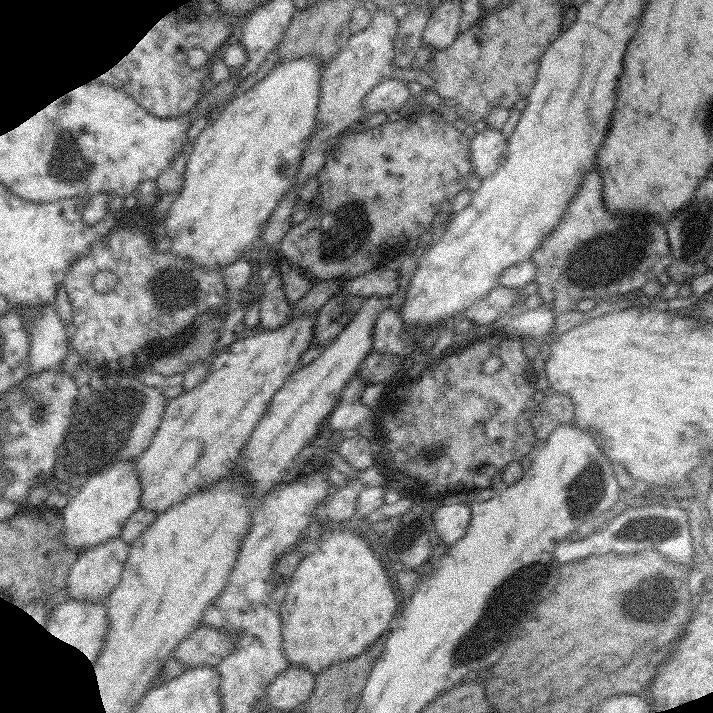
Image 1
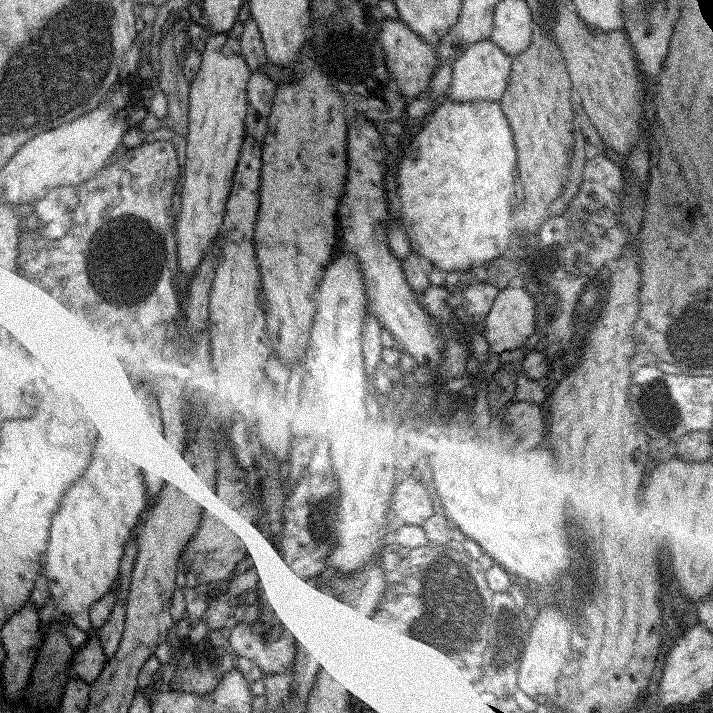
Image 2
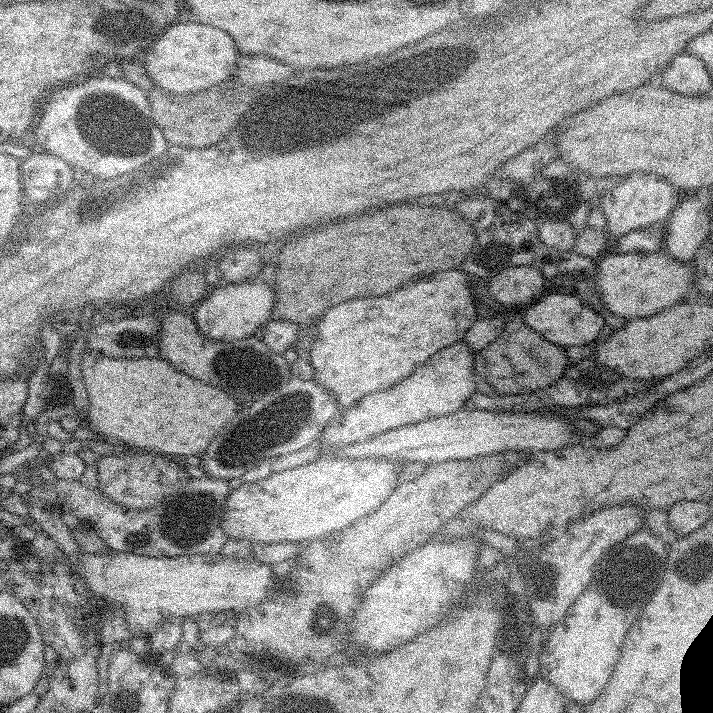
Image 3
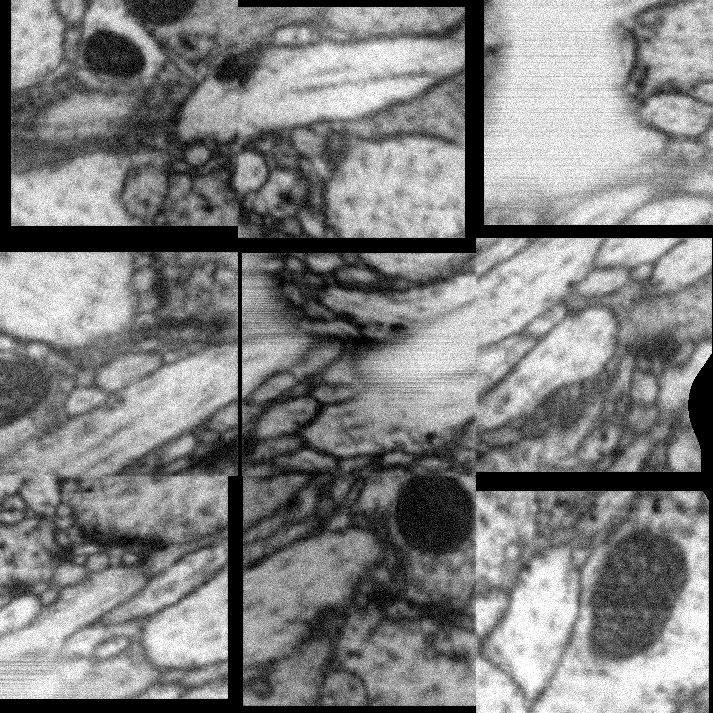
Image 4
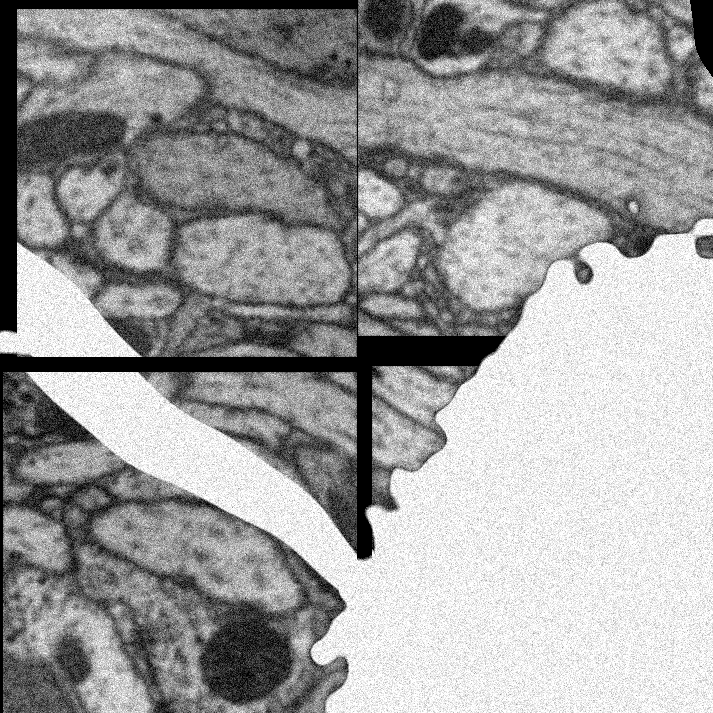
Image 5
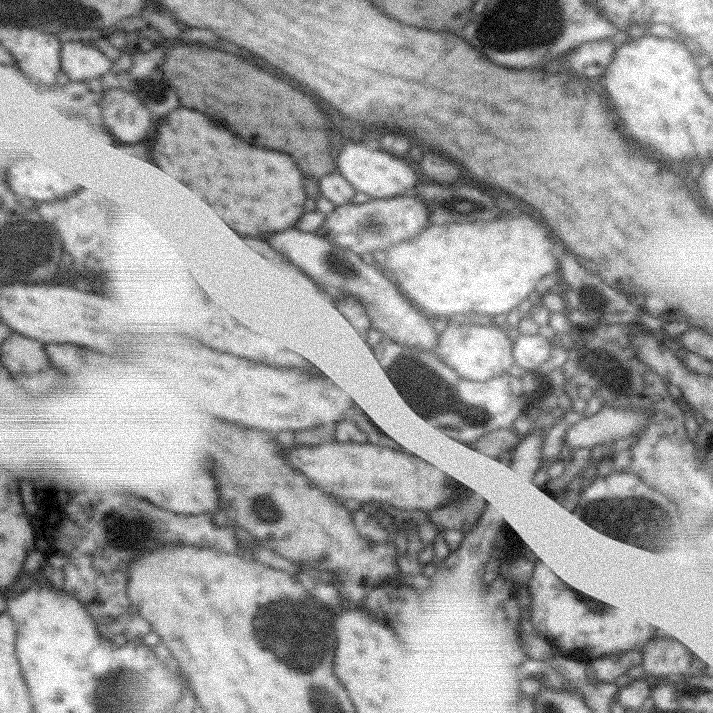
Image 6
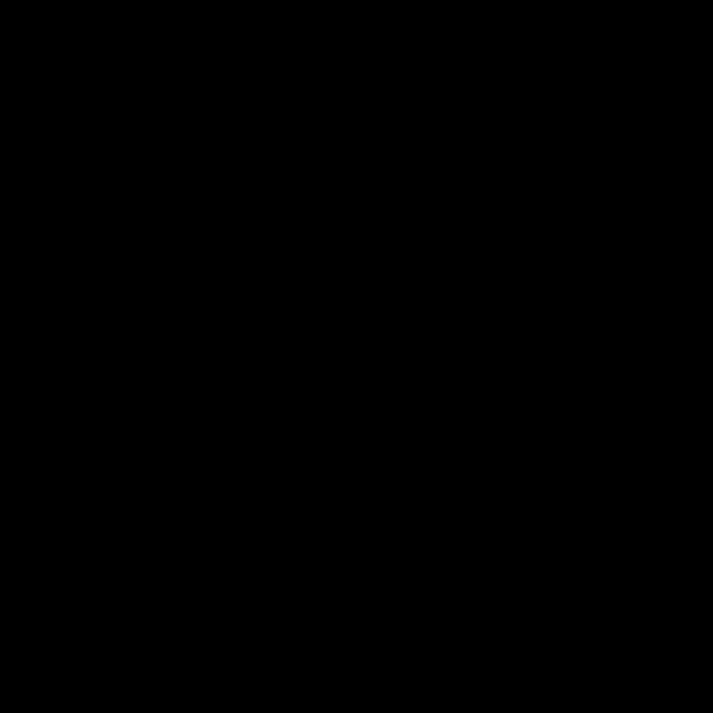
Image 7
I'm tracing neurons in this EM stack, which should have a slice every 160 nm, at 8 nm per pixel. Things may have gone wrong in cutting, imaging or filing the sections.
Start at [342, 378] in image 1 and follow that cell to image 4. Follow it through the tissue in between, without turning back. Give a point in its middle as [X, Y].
[339, 374]

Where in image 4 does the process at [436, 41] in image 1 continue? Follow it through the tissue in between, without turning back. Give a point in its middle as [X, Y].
[21, 609]

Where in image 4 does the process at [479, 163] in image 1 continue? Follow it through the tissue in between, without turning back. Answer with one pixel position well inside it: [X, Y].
[40, 492]

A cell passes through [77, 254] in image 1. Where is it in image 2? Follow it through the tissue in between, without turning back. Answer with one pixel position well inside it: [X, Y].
[78, 151]

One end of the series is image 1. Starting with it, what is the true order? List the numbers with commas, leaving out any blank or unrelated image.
1, 4, 2, 5, 6, 3

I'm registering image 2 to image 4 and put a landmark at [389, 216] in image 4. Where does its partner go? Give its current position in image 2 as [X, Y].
[454, 188]

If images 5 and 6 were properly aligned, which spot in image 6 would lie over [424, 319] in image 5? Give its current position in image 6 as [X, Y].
[363, 290]

